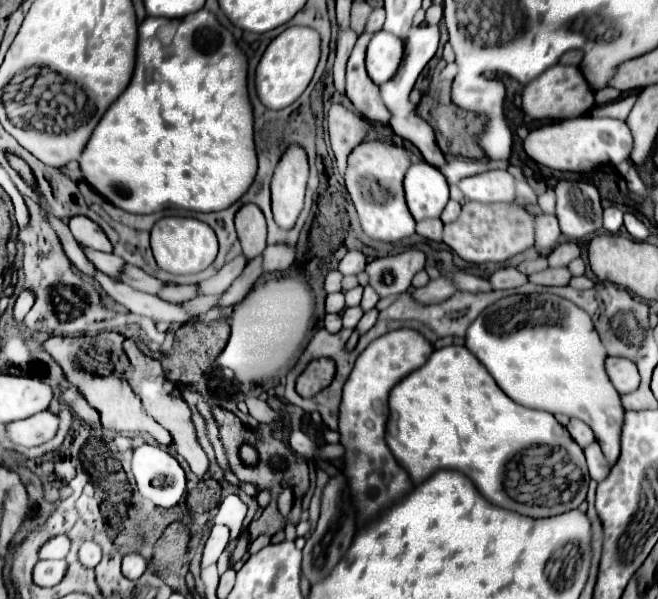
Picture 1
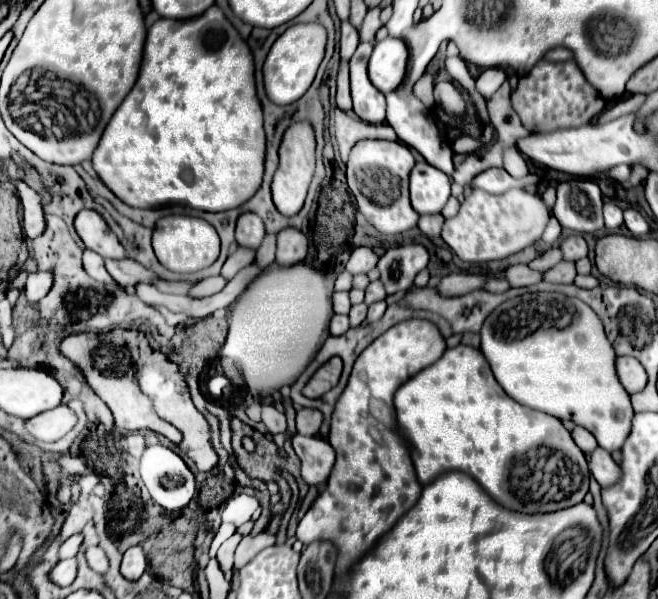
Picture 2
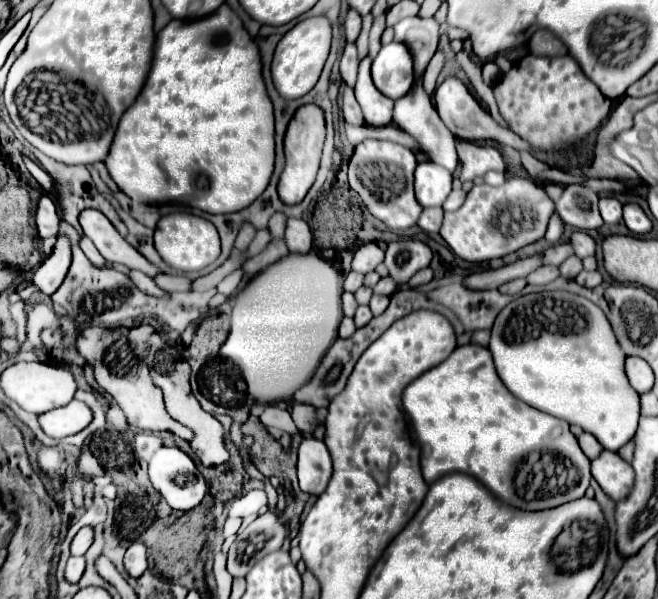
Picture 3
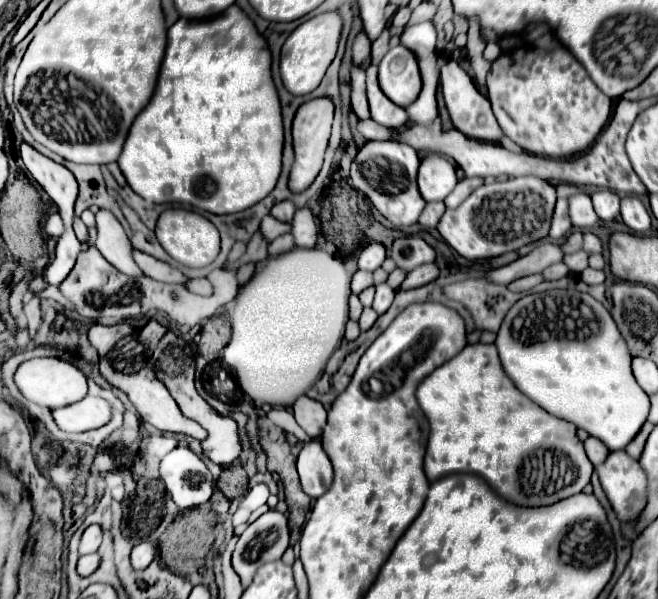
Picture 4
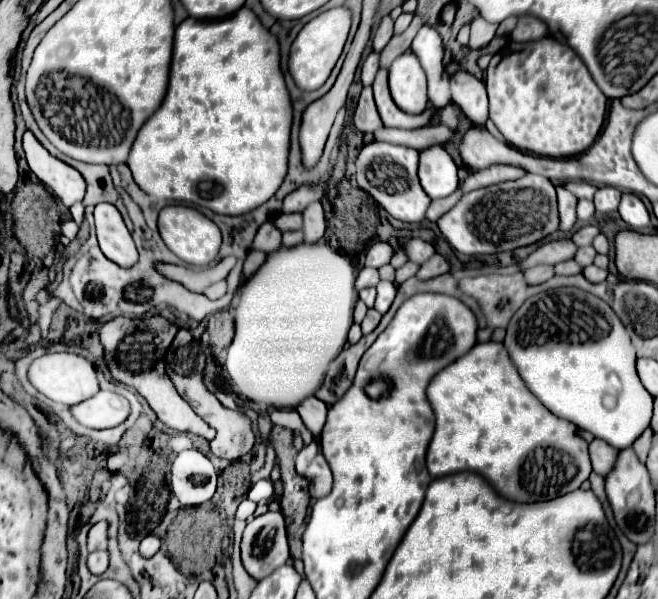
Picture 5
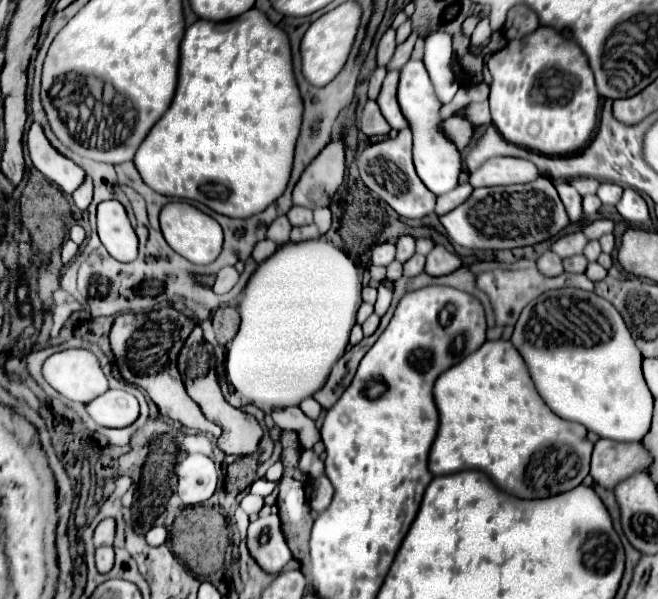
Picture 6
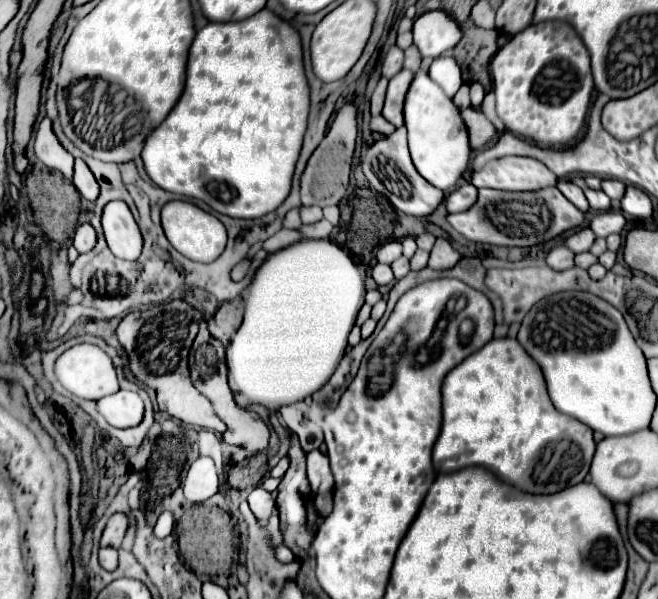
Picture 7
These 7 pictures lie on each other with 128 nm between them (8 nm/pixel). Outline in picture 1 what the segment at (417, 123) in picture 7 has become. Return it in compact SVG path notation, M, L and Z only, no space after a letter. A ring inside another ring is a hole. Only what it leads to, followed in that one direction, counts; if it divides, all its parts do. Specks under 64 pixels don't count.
M380 30L370 40L368 54L366 54L366 70L374 84L380 86L396 74L402 62L402 52L404 52L402 40L398 36L392 36L390 32ZM412 164L404 178L406 202L416 222L424 218L438 218L448 202L448 182L444 174L426 164Z

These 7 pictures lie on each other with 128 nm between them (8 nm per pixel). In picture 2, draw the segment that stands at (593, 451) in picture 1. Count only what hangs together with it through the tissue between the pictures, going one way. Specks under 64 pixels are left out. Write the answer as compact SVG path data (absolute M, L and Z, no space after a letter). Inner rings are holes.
M596 448L596 452L590 454L590 472L602 488L616 484L622 476L620 466L612 460L612 456L604 448Z

